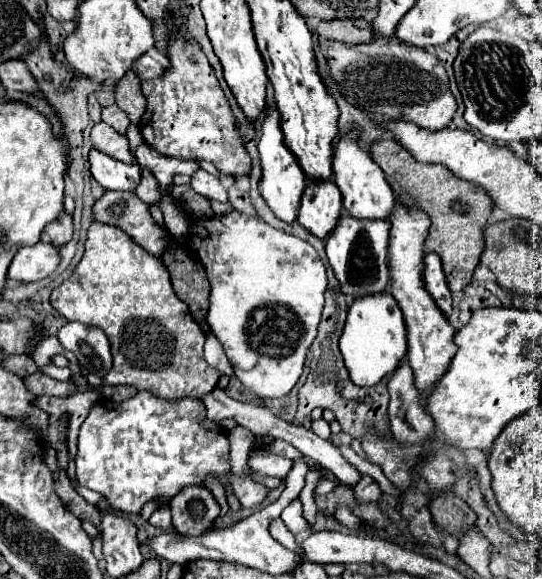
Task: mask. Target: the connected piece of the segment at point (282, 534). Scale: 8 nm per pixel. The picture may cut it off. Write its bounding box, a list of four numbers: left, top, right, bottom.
[270,518,302,556]

